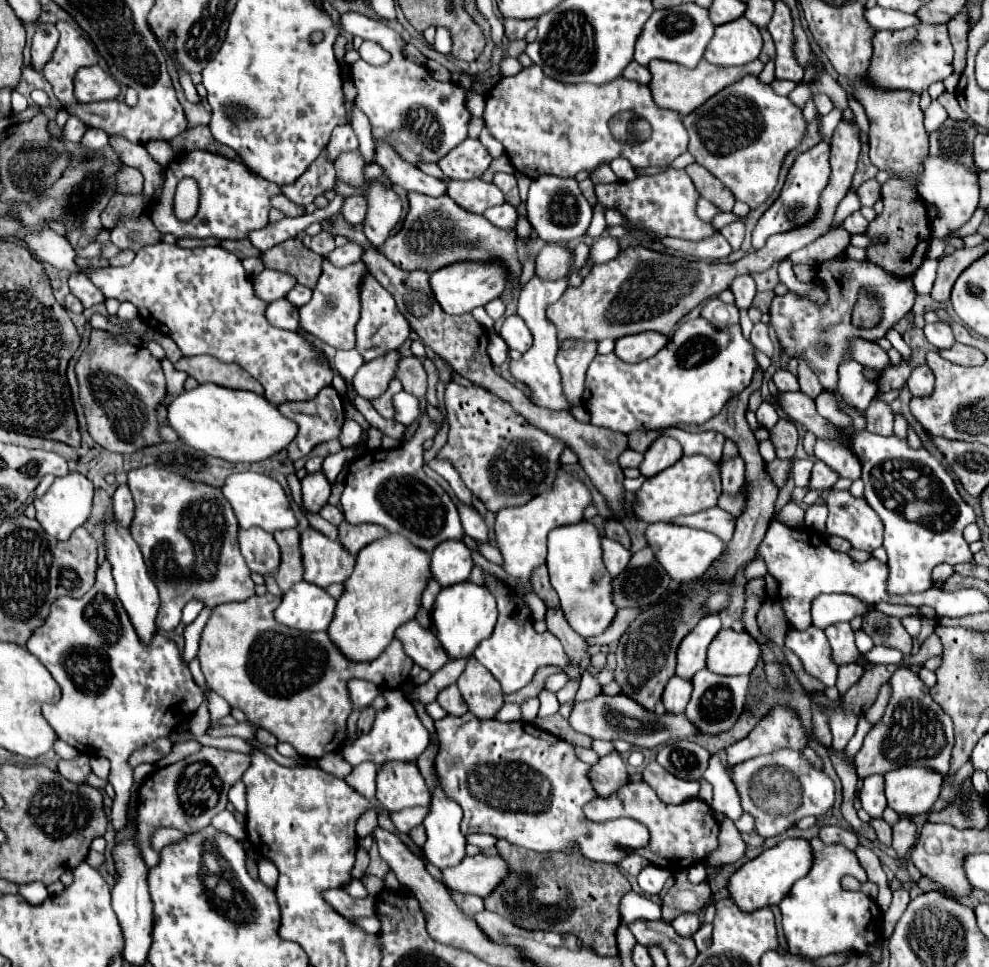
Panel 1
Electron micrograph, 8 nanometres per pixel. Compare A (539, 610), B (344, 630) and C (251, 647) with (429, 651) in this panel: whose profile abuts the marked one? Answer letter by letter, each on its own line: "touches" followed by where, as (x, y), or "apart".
A: apart
B: touches (401, 624)
C: touches (404, 649)

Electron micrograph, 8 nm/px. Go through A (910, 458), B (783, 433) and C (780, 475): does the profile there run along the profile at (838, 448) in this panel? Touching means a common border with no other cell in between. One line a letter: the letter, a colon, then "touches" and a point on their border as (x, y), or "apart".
A: touches (848, 448)
B: apart
C: apart

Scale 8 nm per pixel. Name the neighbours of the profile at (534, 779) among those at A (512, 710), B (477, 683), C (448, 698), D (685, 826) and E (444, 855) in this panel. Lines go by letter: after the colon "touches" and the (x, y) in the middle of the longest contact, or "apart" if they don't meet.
A: touches (506, 721)
B: touches (478, 717)
C: touches (457, 715)
D: touches (617, 819)
E: touches (458, 804)

